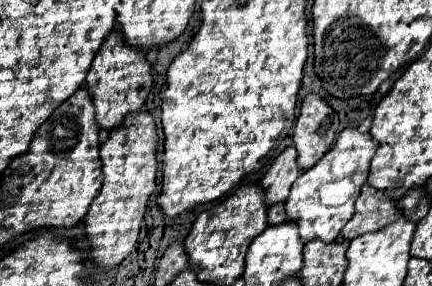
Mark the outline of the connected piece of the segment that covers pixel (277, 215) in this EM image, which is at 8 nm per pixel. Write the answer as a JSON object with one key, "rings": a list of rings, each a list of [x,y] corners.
{"rings":[[[277,202],[269,208],[269,224],[277,224],[277,222],[283,222],[287,216],[285,216],[285,202]]]}

